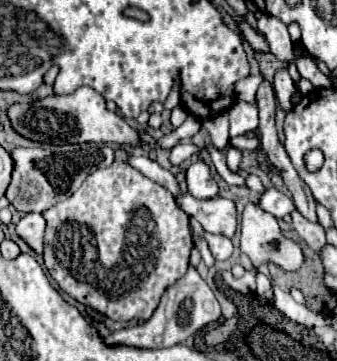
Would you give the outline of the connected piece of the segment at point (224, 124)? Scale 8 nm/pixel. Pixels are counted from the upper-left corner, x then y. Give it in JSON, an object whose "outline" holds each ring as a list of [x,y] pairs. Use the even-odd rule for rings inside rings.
{"outline":[[[222,111],[214,117],[202,121],[204,129],[208,129],[214,147],[222,149],[226,153],[226,143],[228,143],[228,111]]]}

